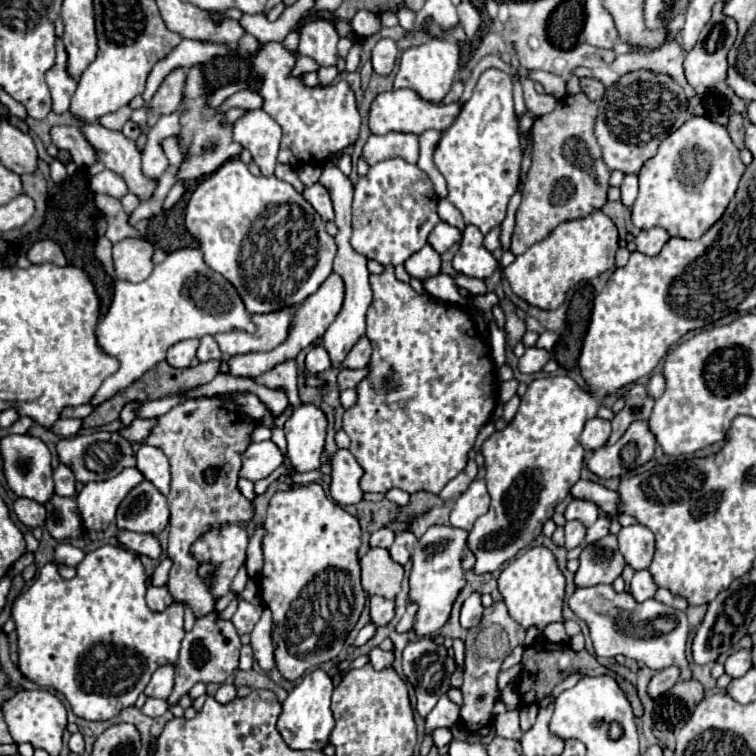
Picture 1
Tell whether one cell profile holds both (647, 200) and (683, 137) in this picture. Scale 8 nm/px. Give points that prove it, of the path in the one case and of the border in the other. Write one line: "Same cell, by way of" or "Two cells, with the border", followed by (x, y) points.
Same cell, by way of (662, 180)

